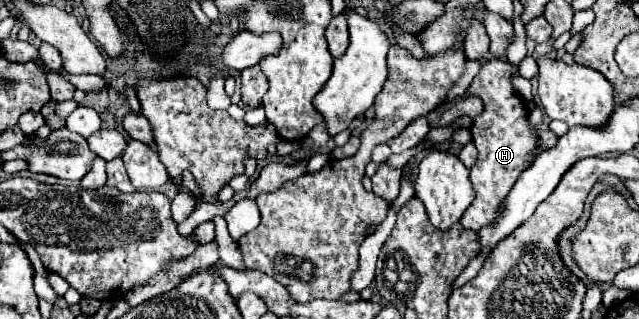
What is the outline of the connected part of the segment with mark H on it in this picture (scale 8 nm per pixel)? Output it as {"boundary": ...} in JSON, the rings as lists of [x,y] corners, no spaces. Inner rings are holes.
{"boundary":[[[490,58],[482,64],[478,76],[474,76],[468,92],[482,98],[484,112],[474,118],[472,142],[478,148],[478,162],[470,168],[470,182],[474,186],[476,198],[462,216],[460,224],[472,230],[478,230],[484,226],[484,222],[492,222],[498,214],[502,198],[510,192],[510,186],[514,184],[514,178],[530,164],[528,154],[536,148],[540,142],[544,148],[554,146],[558,136],[554,136],[546,124],[540,124],[538,128],[532,128],[528,124],[528,112],[526,104],[514,94],[514,88],[510,84],[510,76],[516,72],[516,68],[508,60]],[[540,138],[540,140],[538,140]]]}

